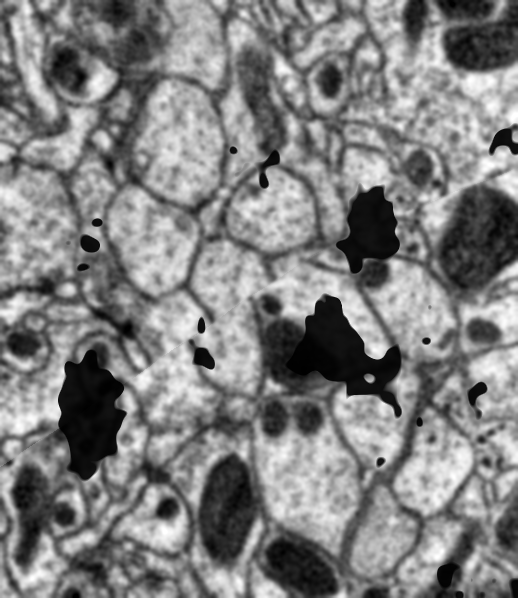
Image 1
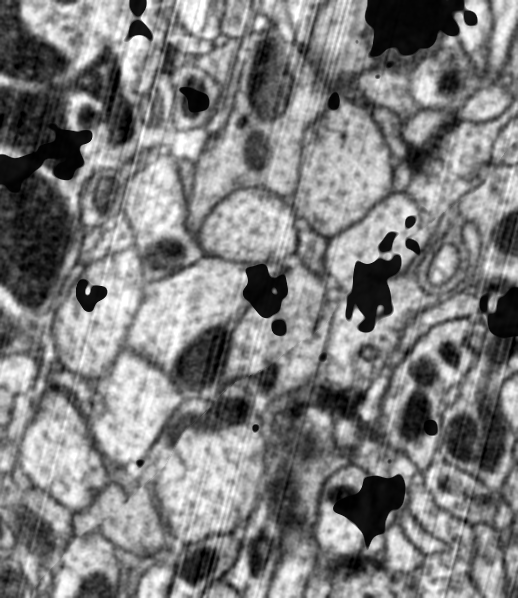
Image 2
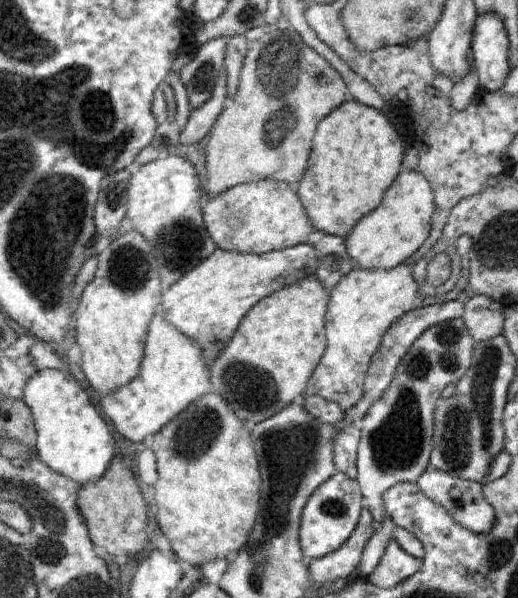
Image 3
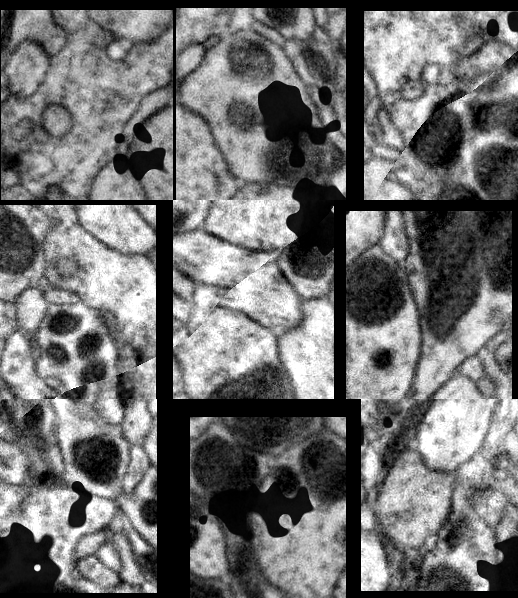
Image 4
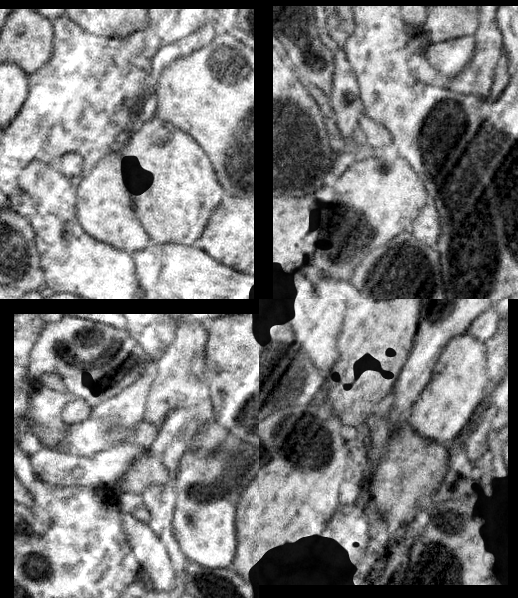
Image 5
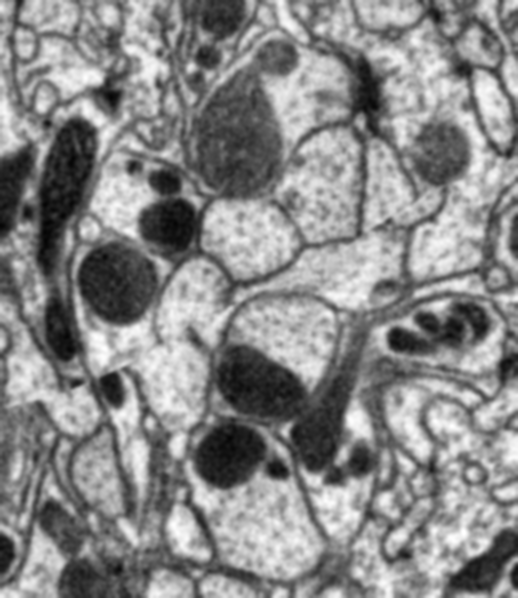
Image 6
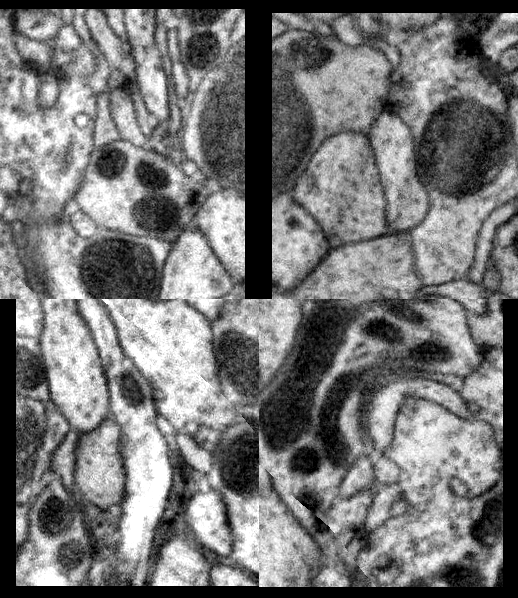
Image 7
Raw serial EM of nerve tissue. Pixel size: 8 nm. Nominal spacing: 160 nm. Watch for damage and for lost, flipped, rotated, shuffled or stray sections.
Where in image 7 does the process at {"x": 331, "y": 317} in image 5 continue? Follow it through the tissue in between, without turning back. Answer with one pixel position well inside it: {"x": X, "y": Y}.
{"x": 193, "y": 276}

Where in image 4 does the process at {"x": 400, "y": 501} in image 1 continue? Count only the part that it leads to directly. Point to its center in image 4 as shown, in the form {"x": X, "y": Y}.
{"x": 452, "y": 431}

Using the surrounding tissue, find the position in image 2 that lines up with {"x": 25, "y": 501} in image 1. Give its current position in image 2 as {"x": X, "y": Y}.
{"x": 489, "y": 484}

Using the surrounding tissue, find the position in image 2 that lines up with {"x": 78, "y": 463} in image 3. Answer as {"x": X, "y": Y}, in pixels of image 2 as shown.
{"x": 68, "y": 473}

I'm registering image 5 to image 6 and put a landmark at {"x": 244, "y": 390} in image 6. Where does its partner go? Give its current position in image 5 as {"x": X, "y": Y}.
{"x": 278, "y": 382}

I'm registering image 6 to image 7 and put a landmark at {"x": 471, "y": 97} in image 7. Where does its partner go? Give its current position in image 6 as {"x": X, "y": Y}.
{"x": 451, "y": 98}

